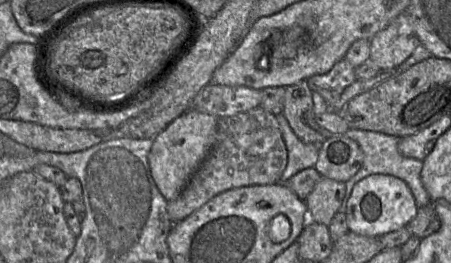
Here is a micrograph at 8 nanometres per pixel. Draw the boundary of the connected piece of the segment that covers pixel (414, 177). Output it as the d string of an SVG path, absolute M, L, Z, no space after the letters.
M349 129L345 135L359 144L364 153L364 161L359 171L346 182L346 192L339 208L339 212L346 213L346 206L354 186L362 179L373 174L391 175L405 181L414 195L418 208L430 203L429 194L421 179L421 172L424 162L422 160L403 156L398 150L400 138L379 132L359 129Z

